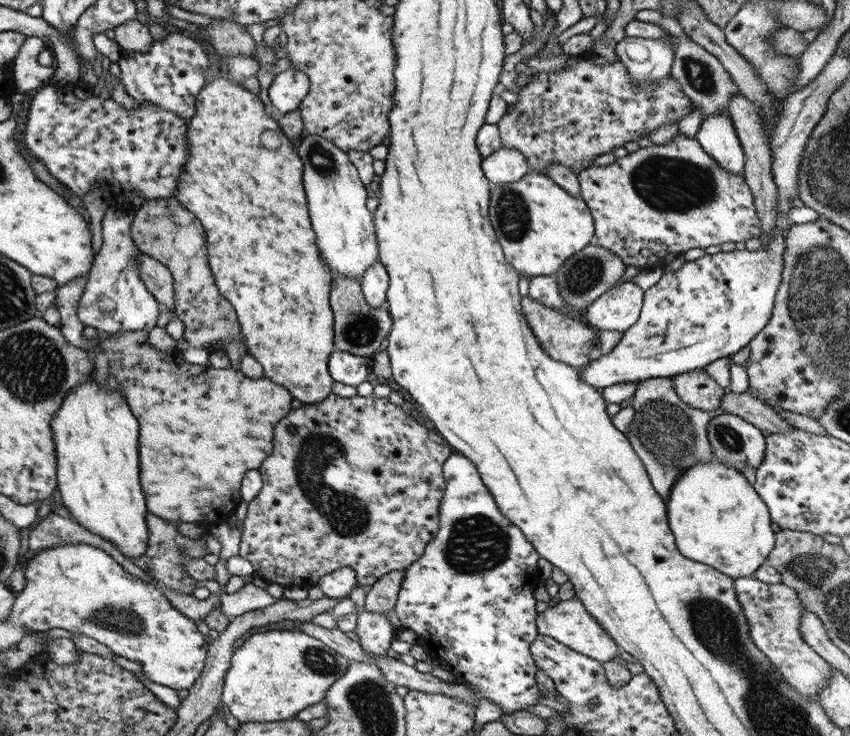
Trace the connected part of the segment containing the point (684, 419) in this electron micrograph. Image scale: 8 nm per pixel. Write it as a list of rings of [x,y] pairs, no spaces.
[[[657,377],[637,381],[635,391],[629,399],[633,414],[626,437],[631,448],[642,462],[655,492],[666,502],[674,480],[683,469],[695,463],[713,460],[713,452],[707,435],[706,424],[715,412],[691,408],[681,402],[672,388],[670,377]]]

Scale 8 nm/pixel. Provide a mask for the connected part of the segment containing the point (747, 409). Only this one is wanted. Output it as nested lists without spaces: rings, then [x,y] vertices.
[[[727,392],[720,398],[720,408],[723,412],[733,413],[759,430],[767,430],[770,434],[782,433],[792,429],[772,408],[756,399],[749,392]]]

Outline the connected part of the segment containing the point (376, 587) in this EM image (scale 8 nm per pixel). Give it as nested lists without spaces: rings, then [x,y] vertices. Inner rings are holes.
[[[399,570],[379,577],[373,585],[365,589],[364,611],[377,614],[390,612],[395,605],[401,581],[403,572]]]

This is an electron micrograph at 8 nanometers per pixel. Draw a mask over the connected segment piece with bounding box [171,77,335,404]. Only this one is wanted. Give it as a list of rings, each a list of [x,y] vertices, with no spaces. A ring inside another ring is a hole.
[[[215,77],[208,84],[203,85],[195,96],[195,114],[188,121],[187,133],[183,135],[188,143],[187,159],[181,167],[181,175],[175,185],[174,196],[183,208],[195,214],[195,218],[201,222],[205,230],[207,240],[207,264],[211,271],[214,285],[219,294],[233,307],[237,322],[242,332],[246,352],[251,355],[261,366],[264,378],[282,386],[290,394],[291,398],[301,403],[315,404],[323,400],[324,396],[331,393],[331,385],[334,381],[329,377],[327,369],[328,356],[335,350],[333,344],[332,310],[328,303],[328,294],[333,282],[331,270],[324,265],[320,257],[315,236],[309,226],[307,216],[307,204],[303,196],[302,186],[302,164],[297,156],[294,143],[290,142],[279,129],[279,126],[264,112],[263,104],[259,96],[250,94],[240,84],[234,83],[231,78]]]

